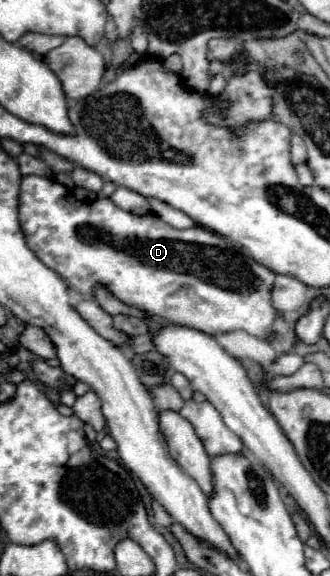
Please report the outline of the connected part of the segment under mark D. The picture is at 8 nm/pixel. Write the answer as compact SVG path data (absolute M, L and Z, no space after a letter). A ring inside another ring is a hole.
M26 175L20 183L20 225L26 235L28 247L36 257L56 271L70 287L82 295L92 295L98 285L104 285L116 299L126 305L138 307L152 317L160 317L174 325L192 327L208 335L224 331L246 331L260 339L272 335L272 321L276 319L276 309L270 303L270 289L274 283L274 273L238 251L236 267L236 247L226 239L208 229L174 229L164 223L158 215L134 215L112 203L110 197L98 195L94 201L76 201L68 187L60 185L56 179Z

